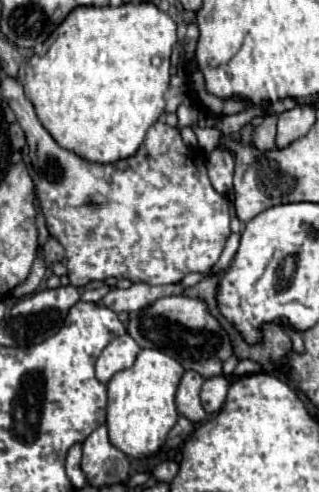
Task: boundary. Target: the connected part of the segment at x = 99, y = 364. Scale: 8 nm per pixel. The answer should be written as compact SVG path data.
M122 335L110 341L108 347L96 359L96 379L100 383L108 383L114 373L132 367L138 351L140 347L134 343L130 335Z

